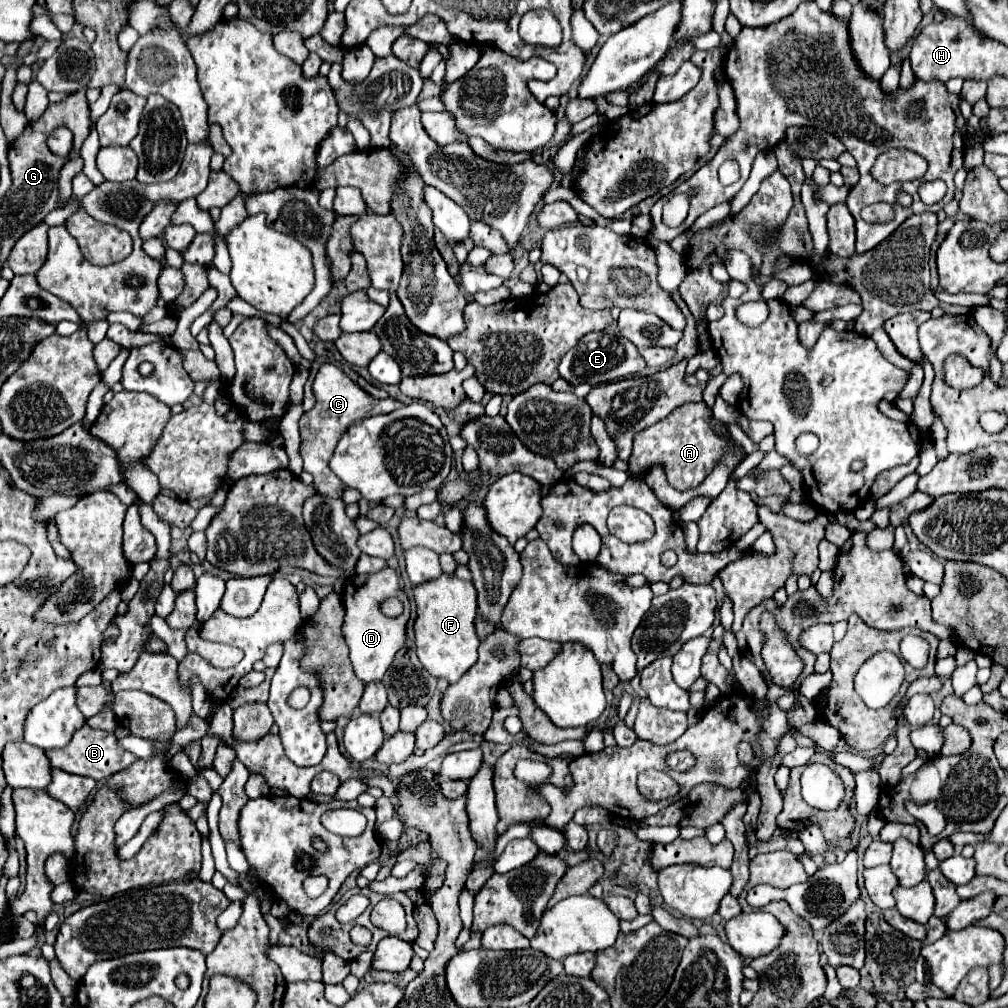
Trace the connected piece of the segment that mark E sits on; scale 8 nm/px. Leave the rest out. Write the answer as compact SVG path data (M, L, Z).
M607 328L601 332L589 332L585 334L575 348L571 348L563 360L559 362L559 376L567 380L571 386L577 386L581 382L587 382L591 386L621 380L627 376L633 376L635 372L641 372L645 368L645 360L639 356L639 350L635 344L631 344L627 338L619 336L617 330Z

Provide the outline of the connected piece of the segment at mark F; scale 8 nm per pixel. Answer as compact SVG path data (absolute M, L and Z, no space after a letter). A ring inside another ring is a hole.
M443 574L437 580L415 588L417 620L415 620L415 646L419 662L435 678L457 682L475 662L479 638L475 632L477 616L477 592L471 582L459 580L457 576Z

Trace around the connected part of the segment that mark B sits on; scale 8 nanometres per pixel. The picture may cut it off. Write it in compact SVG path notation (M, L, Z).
M87 724L79 732L75 732L75 736L73 736L71 744L67 744L67 748L51 750L51 752L47 752L47 756L49 756L53 768L69 772L69 774L89 776L89 778L93 778L97 782L107 780L109 776L113 776L115 772L127 768L129 764L133 764L137 760L131 752L125 752L125 750L121 750L117 746L117 736L115 734L103 732L103 730L93 730Z

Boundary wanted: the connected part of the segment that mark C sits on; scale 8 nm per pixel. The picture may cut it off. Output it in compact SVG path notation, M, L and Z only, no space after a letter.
M323 364L315 384L313 384L313 392L317 398L315 408L311 408L309 412L303 414L303 418L299 420L301 426L301 458L303 458L303 470L313 474L315 482L313 486L317 488L319 494L329 496L329 498L341 498L341 494L347 490L345 484L341 484L341 480L331 472L329 468L329 460L333 456L333 450L337 446L337 442L341 440L343 432L347 432L347 428L355 422L355 420L363 420L367 416L375 416L375 414L389 414L397 408L403 408L403 402L395 400L395 398L385 398L385 400L377 400L373 396L367 396L367 392L363 392L353 380L349 380L337 366L333 364Z

